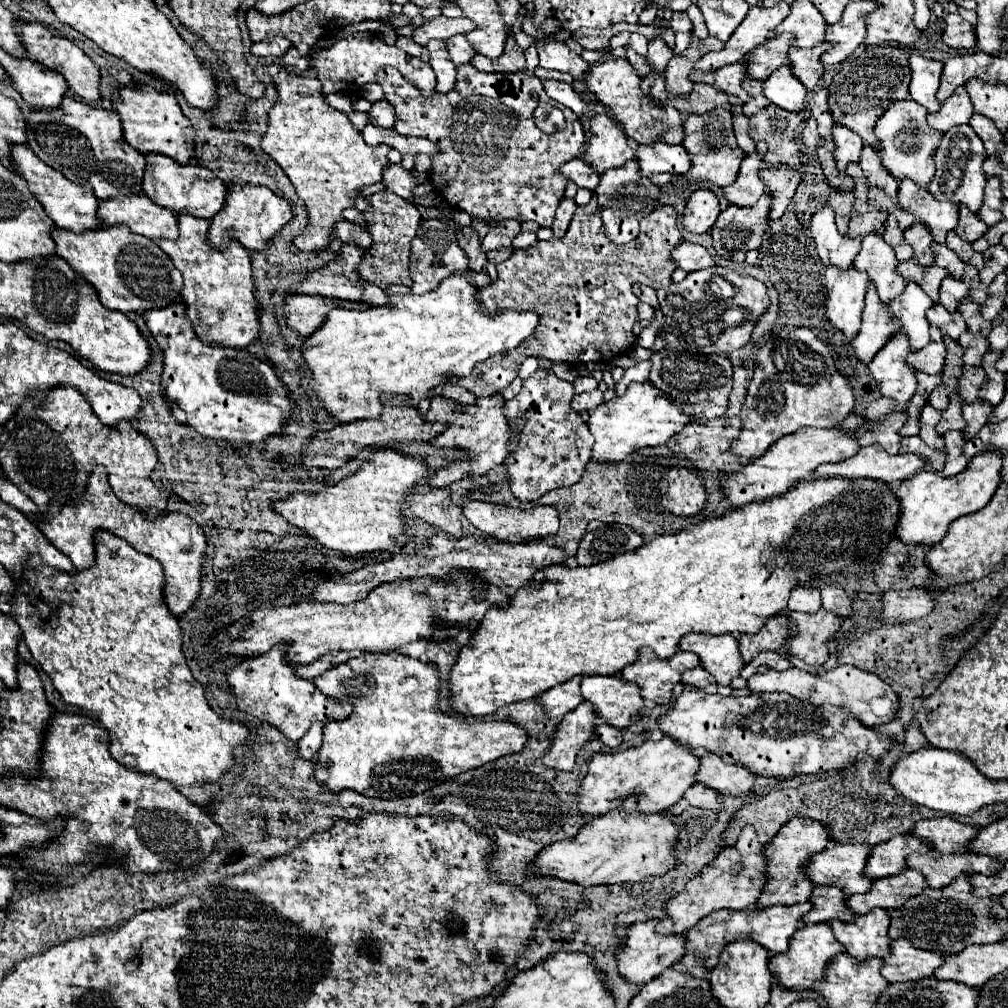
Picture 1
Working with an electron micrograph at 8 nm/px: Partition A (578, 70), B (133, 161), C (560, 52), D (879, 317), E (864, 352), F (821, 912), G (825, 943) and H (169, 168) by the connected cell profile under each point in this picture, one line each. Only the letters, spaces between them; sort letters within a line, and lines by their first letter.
A C
B
D E
F
G
H

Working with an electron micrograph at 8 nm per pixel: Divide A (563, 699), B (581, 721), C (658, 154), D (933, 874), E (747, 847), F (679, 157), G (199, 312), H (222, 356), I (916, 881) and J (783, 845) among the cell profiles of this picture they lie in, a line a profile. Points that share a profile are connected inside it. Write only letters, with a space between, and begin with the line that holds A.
A
B
C F
D
E
G
H
I
J

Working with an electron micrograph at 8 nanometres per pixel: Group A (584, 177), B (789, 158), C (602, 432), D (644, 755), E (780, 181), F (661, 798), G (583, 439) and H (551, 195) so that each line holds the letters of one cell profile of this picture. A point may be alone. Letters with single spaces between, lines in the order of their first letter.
A
B
C
D F
E
G
H

